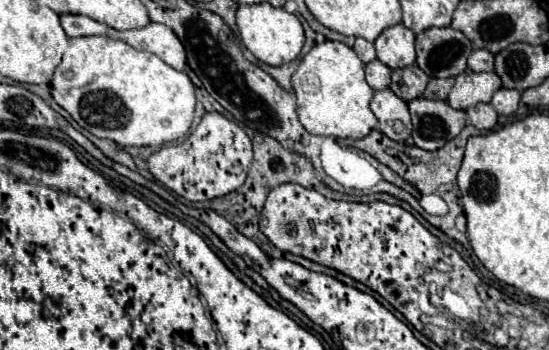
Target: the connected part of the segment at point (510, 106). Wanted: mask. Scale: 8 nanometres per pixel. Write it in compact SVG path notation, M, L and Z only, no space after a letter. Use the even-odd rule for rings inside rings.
M498 89L492 97L492 107L500 113L500 115L512 115L516 109L518 109L518 103L520 103L520 91L516 89Z

